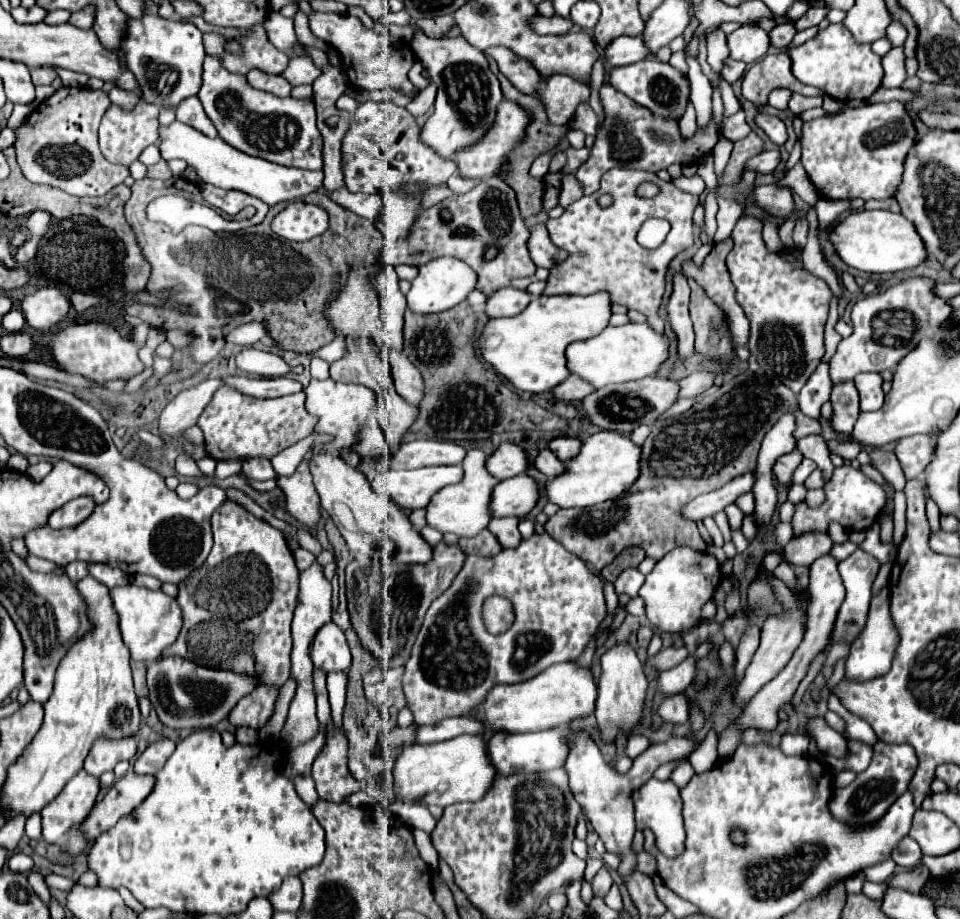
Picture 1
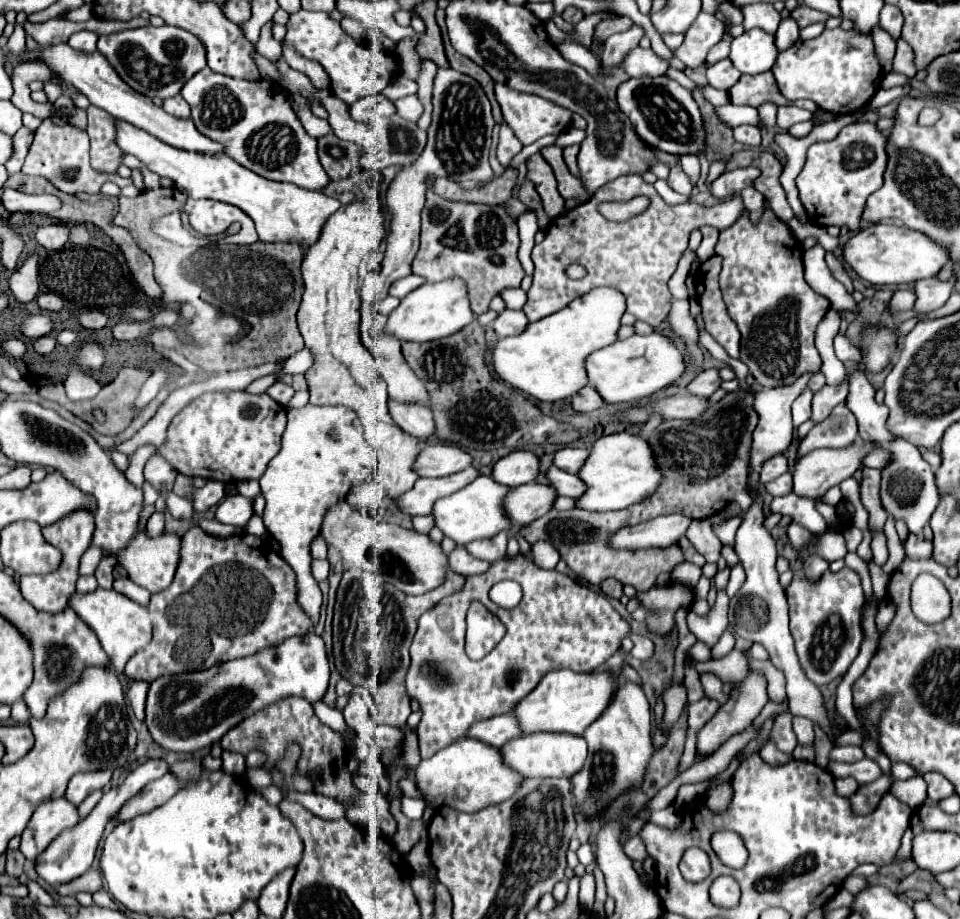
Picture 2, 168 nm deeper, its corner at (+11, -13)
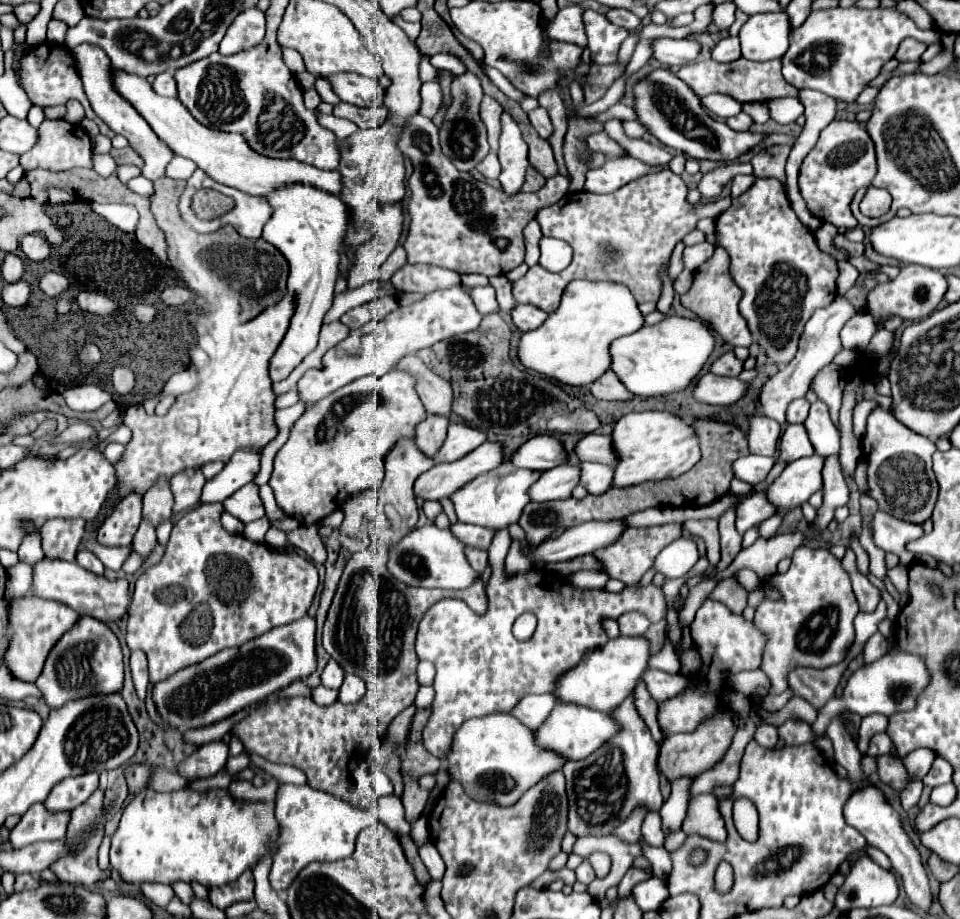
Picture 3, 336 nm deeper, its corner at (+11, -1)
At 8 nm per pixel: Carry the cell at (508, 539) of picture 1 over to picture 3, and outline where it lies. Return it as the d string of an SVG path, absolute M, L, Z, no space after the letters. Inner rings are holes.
M458 522L450 530L456 534L456 538L460 538L462 544L484 548L484 550L490 546L490 542L494 538L492 530L482 528L482 526L474 526L474 524L462 524L462 522Z

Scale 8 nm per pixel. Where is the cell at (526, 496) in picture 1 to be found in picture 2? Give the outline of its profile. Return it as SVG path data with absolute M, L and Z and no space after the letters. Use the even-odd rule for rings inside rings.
M524 484L514 488L504 502L504 508L510 516L510 520L518 526L524 526L528 522L534 522L536 518L544 516L552 510L556 500L556 488L550 484Z

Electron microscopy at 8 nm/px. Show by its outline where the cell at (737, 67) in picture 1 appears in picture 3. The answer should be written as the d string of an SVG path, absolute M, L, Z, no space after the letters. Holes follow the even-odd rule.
M722 38L716 46L714 46L714 50L712 50L712 60L716 60L716 62L734 62L734 60L738 60L740 58L740 42L738 42L738 38Z

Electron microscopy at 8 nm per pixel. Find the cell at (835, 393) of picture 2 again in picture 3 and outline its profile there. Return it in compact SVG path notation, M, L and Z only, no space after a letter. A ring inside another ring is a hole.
M816 400L810 406L810 414L804 426L808 430L808 436L816 454L822 454L822 456L840 454L840 434L834 428L828 416L828 406L822 400Z

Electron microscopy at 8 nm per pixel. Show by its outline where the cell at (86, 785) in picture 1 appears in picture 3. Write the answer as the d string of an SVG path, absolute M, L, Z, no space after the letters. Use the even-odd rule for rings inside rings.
M32 804L10 832L14 848L24 848L40 840L60 840L66 836L70 812L50 812L44 804Z

